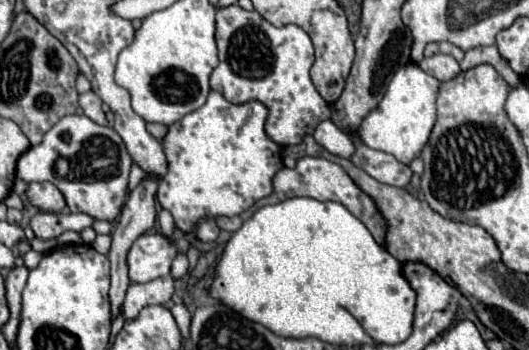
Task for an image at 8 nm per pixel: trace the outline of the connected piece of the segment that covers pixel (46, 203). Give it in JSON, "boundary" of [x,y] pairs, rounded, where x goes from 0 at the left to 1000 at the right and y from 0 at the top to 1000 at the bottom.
{"boundary":[[[59,523],[51,540],[51,563],[78,603],[112,609],[123,591],[123,569],[100,523]]]}

